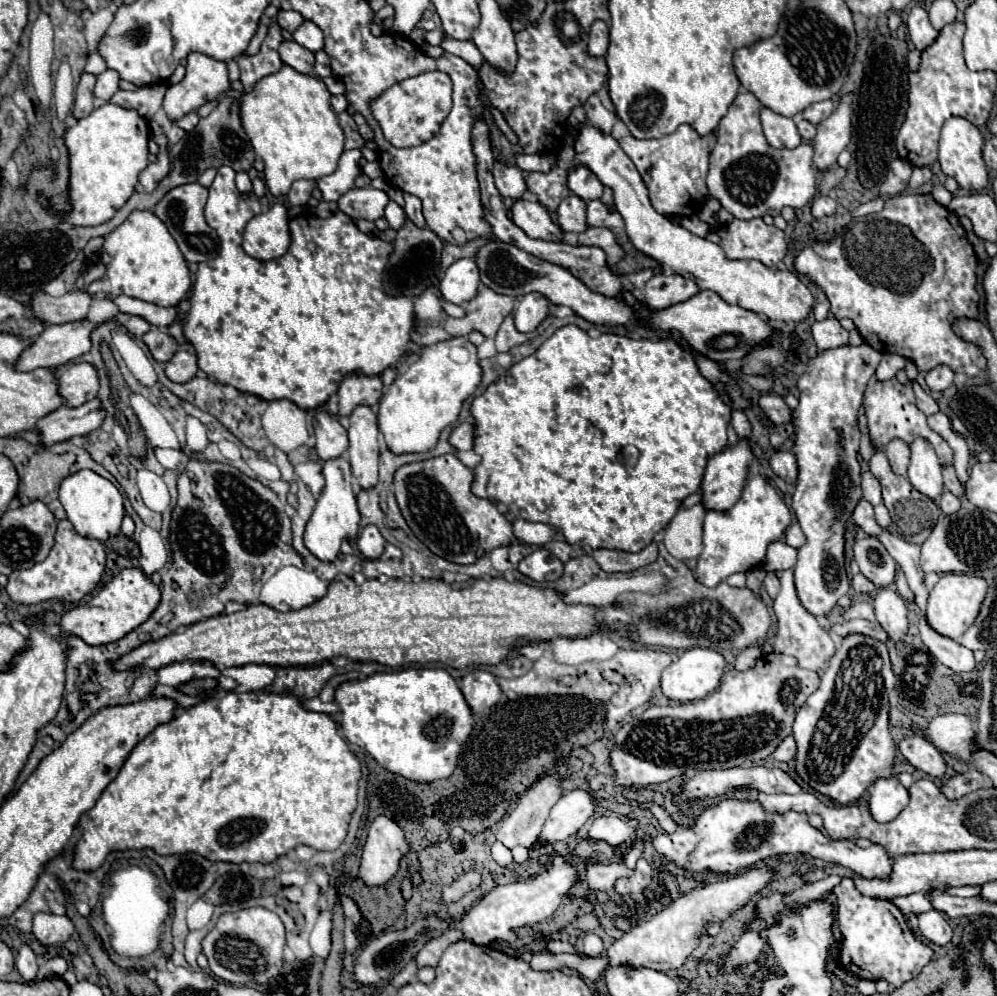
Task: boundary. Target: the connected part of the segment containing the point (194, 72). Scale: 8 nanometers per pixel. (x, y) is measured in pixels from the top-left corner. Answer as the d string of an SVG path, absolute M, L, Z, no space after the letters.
M191 53L187 57L187 73L183 77L183 81L169 85L167 93L165 93L165 101L163 101L163 109L167 113L167 117L171 121L181 119L183 115L197 111L203 103L217 99L219 95L223 95L229 89L229 77L227 77L227 65L223 61L205 57L201 53Z

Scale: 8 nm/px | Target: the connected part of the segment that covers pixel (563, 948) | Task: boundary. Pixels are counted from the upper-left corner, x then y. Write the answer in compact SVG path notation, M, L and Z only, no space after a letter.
M549 939L547 941L547 949L551 953L575 953L575 947L565 943L565 941L559 941L559 939Z

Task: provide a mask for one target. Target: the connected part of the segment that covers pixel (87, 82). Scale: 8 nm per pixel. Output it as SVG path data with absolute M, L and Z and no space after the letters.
M83 73L75 91L75 105L73 105L75 119L83 119L93 111L93 87L95 87L95 75Z

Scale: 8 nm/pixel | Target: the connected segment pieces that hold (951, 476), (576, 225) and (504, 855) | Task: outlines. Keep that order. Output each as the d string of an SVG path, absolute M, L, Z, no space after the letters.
M945 465L945 469L943 469L943 483L945 483L945 487L947 487L953 495L963 497L963 485L959 483L959 479L957 479L957 475L955 475L953 465Z
M569 195L561 201L561 205L557 209L557 223L565 231L583 233L587 229L587 211L585 209L587 209L587 205L581 197Z
M499 841L493 845L493 859L501 865L501 867L509 867L513 863L513 857L511 857L511 851L505 849L505 845L501 845Z

